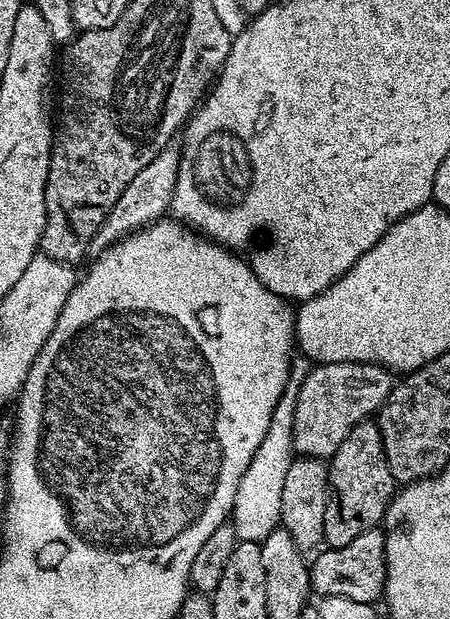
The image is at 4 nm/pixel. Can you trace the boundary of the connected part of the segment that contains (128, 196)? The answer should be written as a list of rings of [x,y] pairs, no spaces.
[[[170,143],[127,183],[127,188],[123,190],[123,195],[115,199],[115,207],[107,215],[107,219],[99,227],[99,231],[93,236],[93,242],[89,244],[89,253],[100,255],[120,241],[122,237],[128,237],[130,233],[135,233],[139,229],[144,229],[146,225],[152,224],[162,216],[161,213],[170,208],[173,201],[173,191],[175,189],[175,179],[179,179],[179,163],[181,162],[181,146],[177,143]]]

